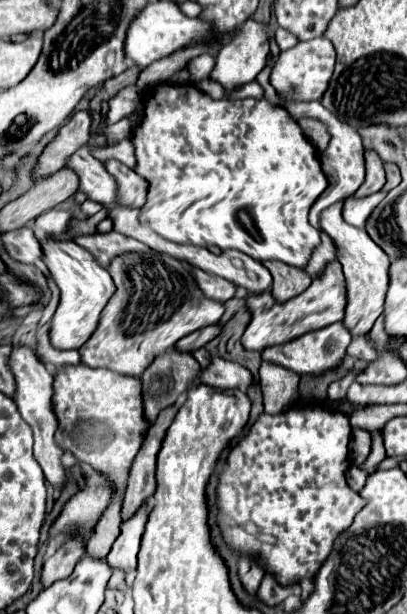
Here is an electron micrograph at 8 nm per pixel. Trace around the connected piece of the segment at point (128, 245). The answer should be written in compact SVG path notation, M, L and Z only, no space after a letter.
M108 231L108 233L94 233L94 235L80 235L74 239L78 245L86 247L102 267L108 267L110 261L122 253L142 253L142 251L152 251L144 243L120 235L118 231Z

